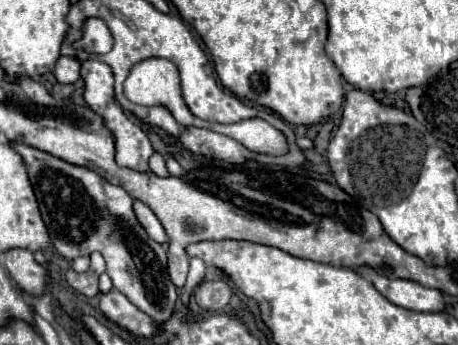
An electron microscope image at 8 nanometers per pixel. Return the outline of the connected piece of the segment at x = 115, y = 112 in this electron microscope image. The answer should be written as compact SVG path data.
M89 59L81 65L81 77L85 81L85 89L83 89L83 99L85 103L89 105L89 109L93 109L97 115L103 117L103 123L105 127L109 127L113 139L115 139L115 161L121 165L121 167L127 167L127 169L135 169L135 171L141 171L141 173L149 173L149 157L153 155L153 147L151 147L151 141L149 137L143 133L143 129L133 123L125 111L121 109L121 105L117 103L115 99L115 93L113 93L113 73L111 73L111 67L103 61L97 61L97 59Z

